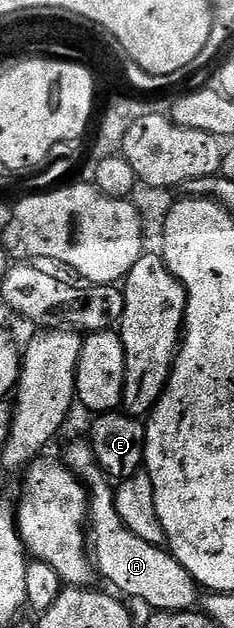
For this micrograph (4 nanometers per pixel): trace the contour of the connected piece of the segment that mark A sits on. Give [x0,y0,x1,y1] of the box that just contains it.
[63,440,199,612]

